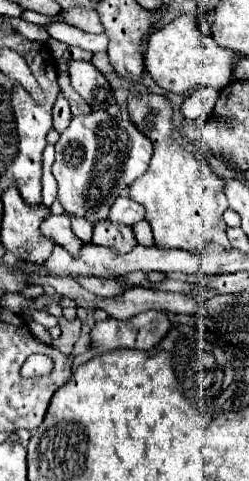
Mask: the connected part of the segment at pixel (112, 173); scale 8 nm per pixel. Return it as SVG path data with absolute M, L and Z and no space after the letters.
M107 111L75 115L55 143L53 175L59 185L57 199L63 203L65 213L85 217L91 223L101 221L109 215L111 203L123 189L147 171L151 155L151 141L131 121L111 117Z

